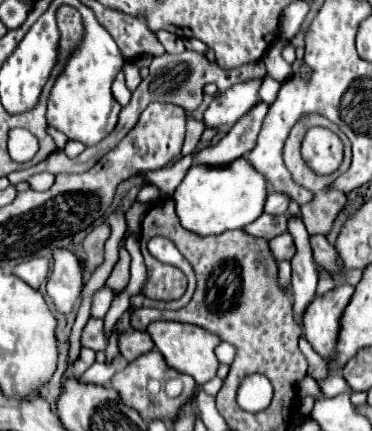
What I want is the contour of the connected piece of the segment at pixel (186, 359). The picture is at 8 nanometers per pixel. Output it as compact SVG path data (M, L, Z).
M152 321L146 329L156 345L156 349L162 353L164 361L168 367L176 369L178 373L188 373L196 379L198 385L204 385L206 381L210 381L216 375L218 369L218 359L214 355L214 349L220 345L220 337L216 333L204 331L196 325L190 323L178 323L178 321Z

